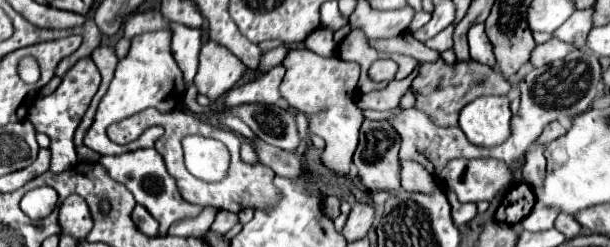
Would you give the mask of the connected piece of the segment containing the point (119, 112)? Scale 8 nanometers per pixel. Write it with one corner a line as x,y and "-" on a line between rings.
167,30
145,32
145,34
139,34
139,36
135,36
131,40
131,48
129,48
127,56
119,60
117,70
115,70
115,78
111,80
109,90
107,90
107,94
103,96
103,100
101,100
101,104
97,108
93,126
87,130
87,134
83,138
83,144
87,148
95,150
97,154
123,154
123,152
131,152
131,150
155,146
155,142
163,134
163,128
161,126
153,126
153,128
145,130
143,136
139,136
135,142
129,142
125,146
119,146
119,144
111,142
105,130
107,130
109,124
121,122
123,118
133,116
133,114
137,114
137,112
141,112
145,108
157,108
161,112
175,110
175,108
163,108
163,104
175,92
177,80
181,80
181,98
183,98
183,94
185,94
185,80
183,80
181,68
177,66
175,58
171,56
169,40
171,40
171,34

